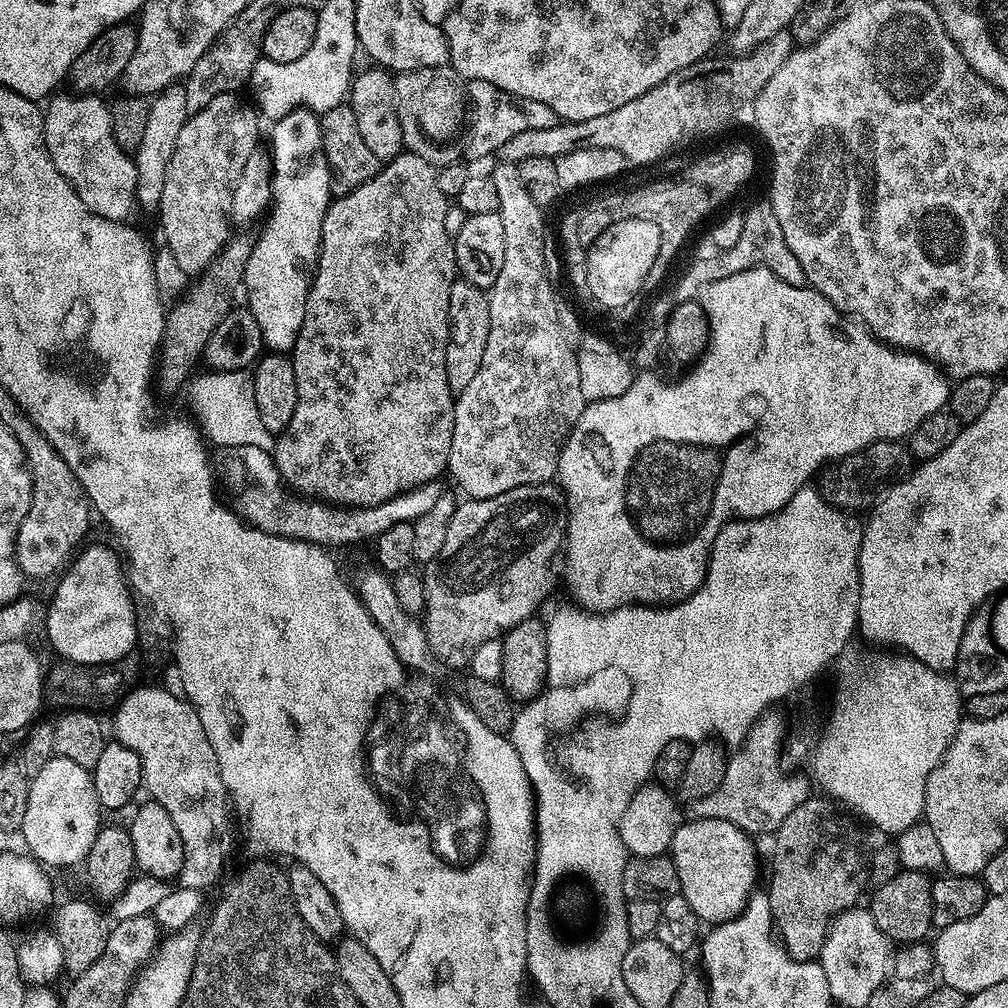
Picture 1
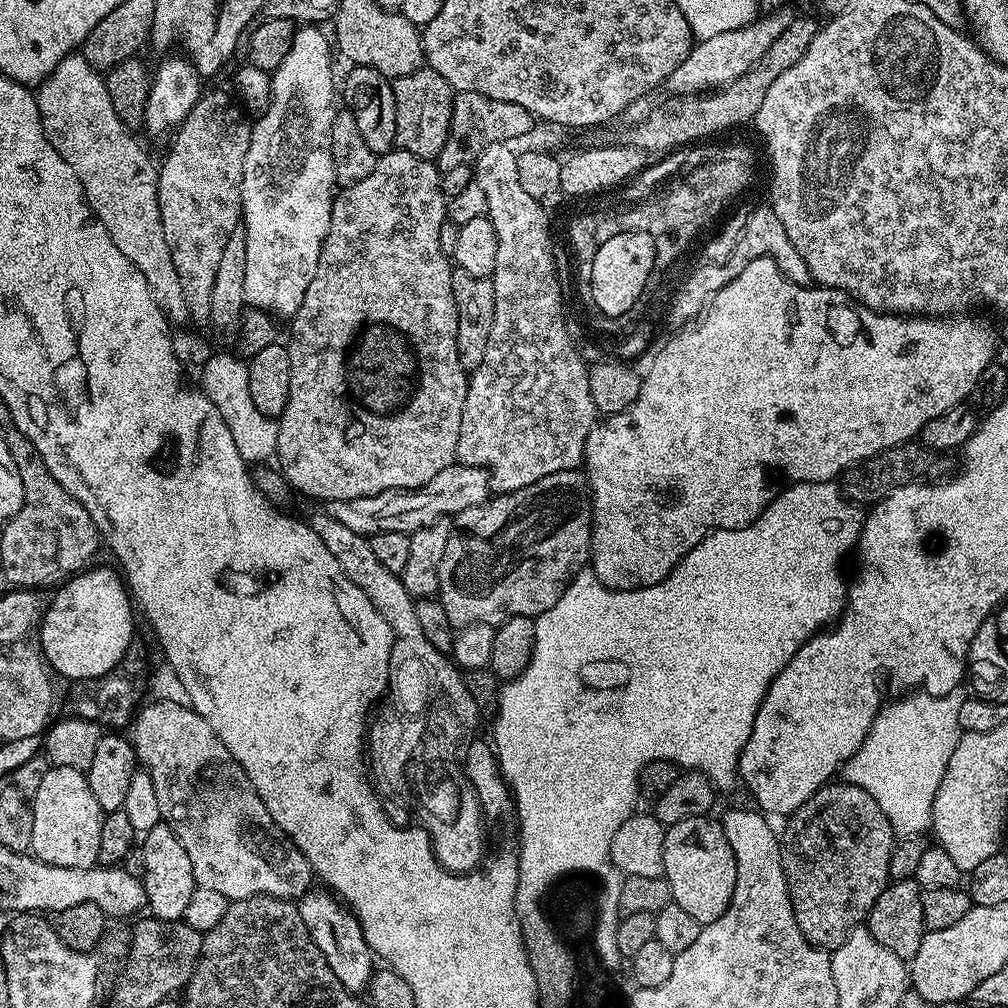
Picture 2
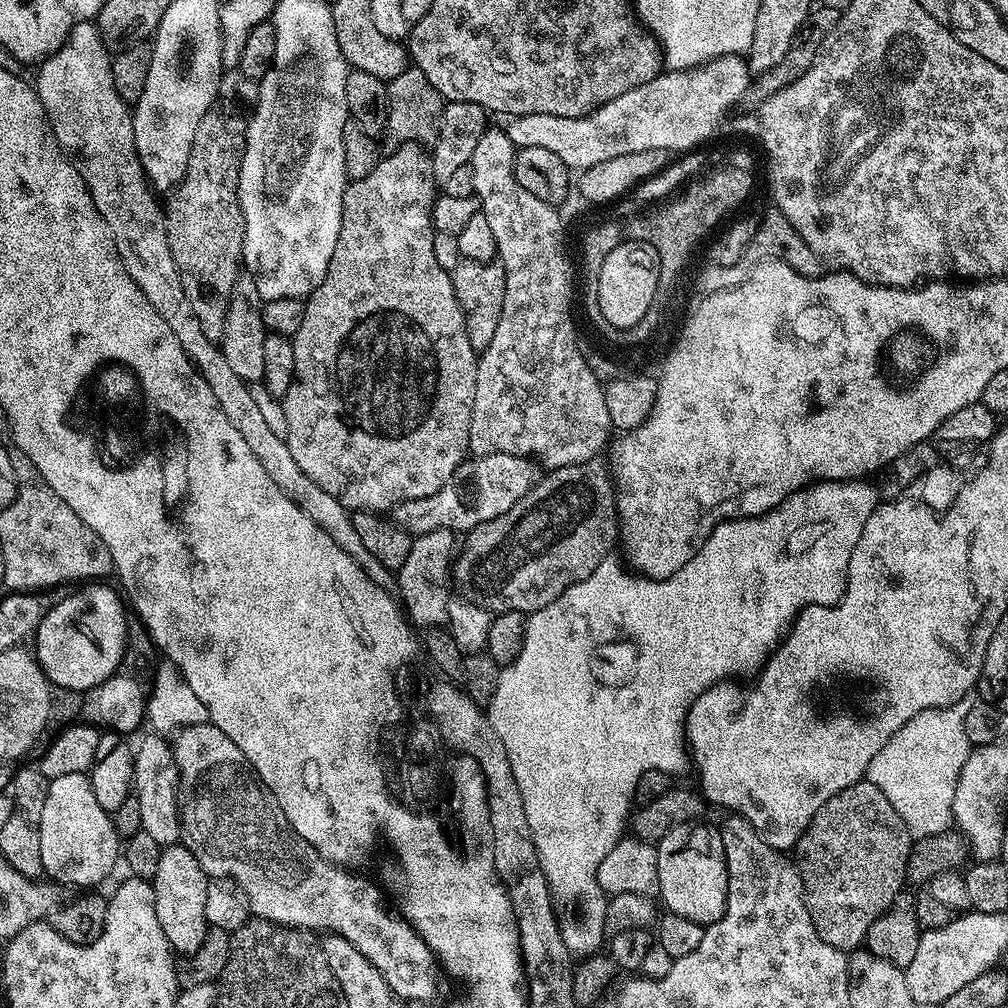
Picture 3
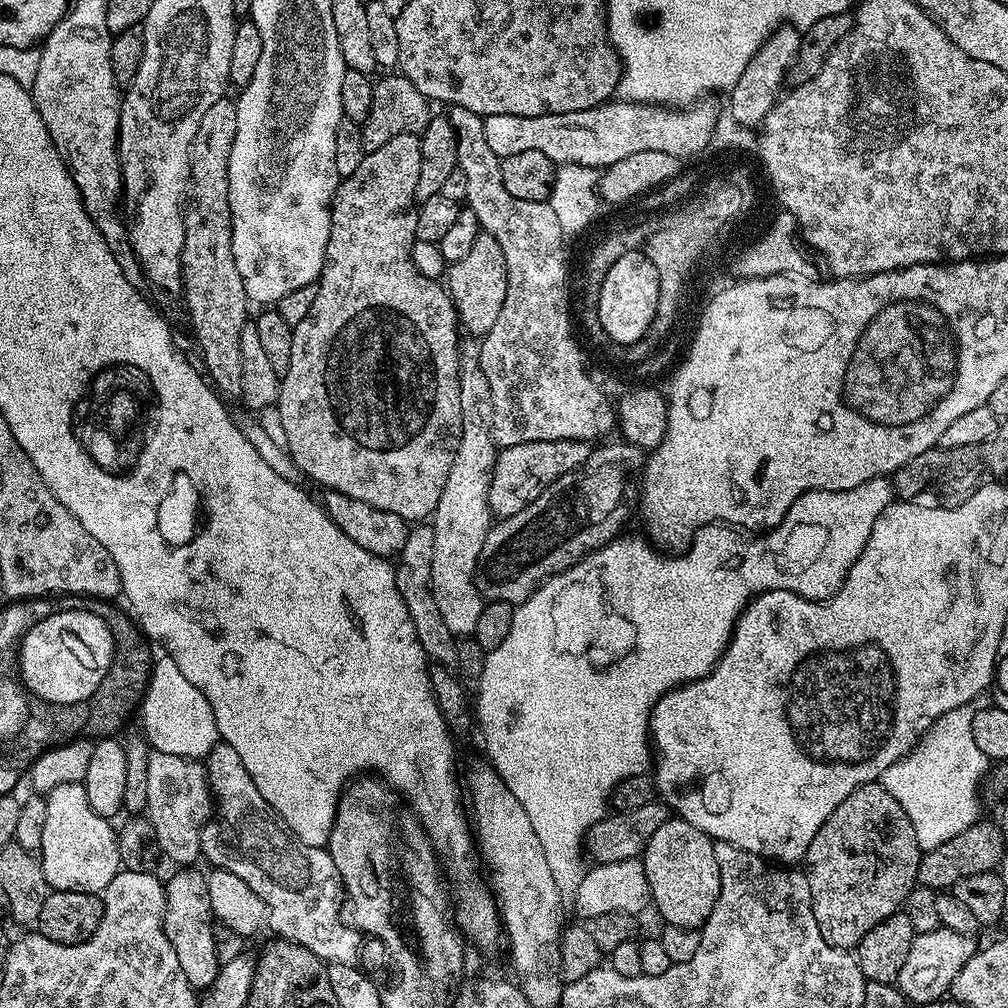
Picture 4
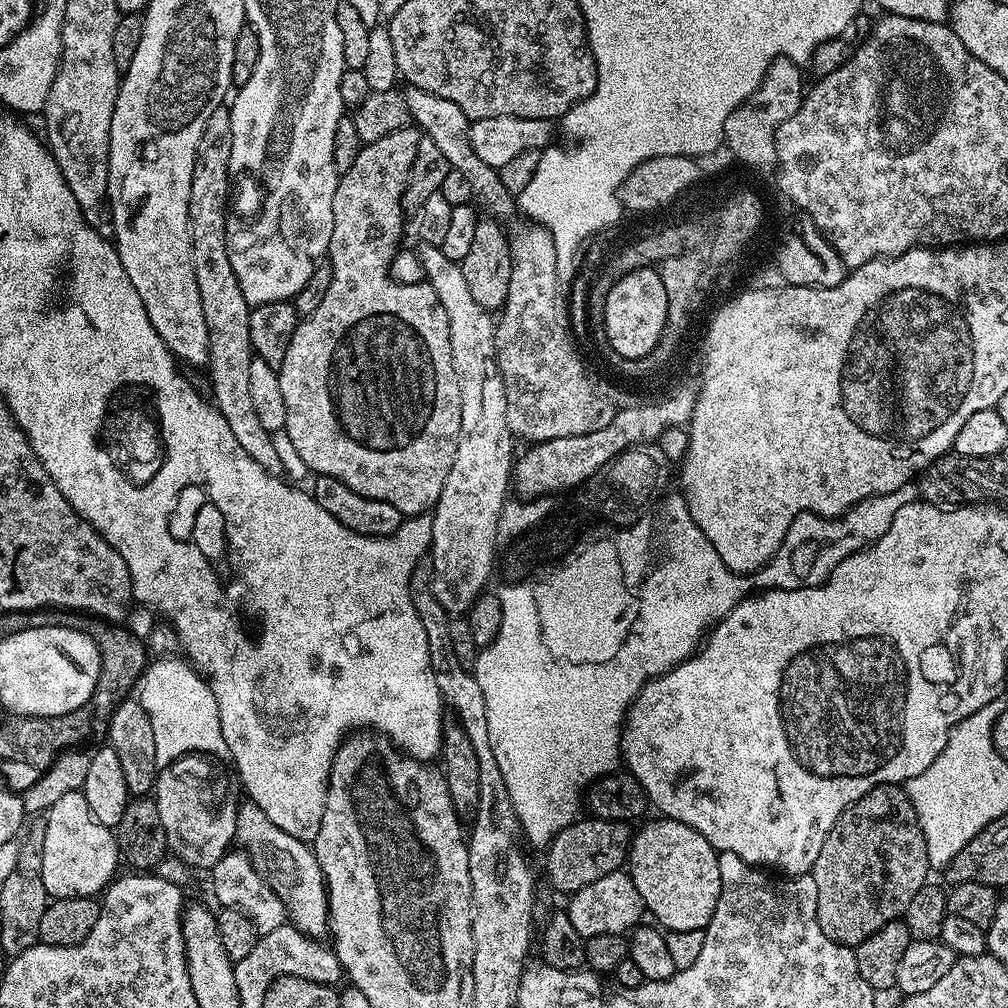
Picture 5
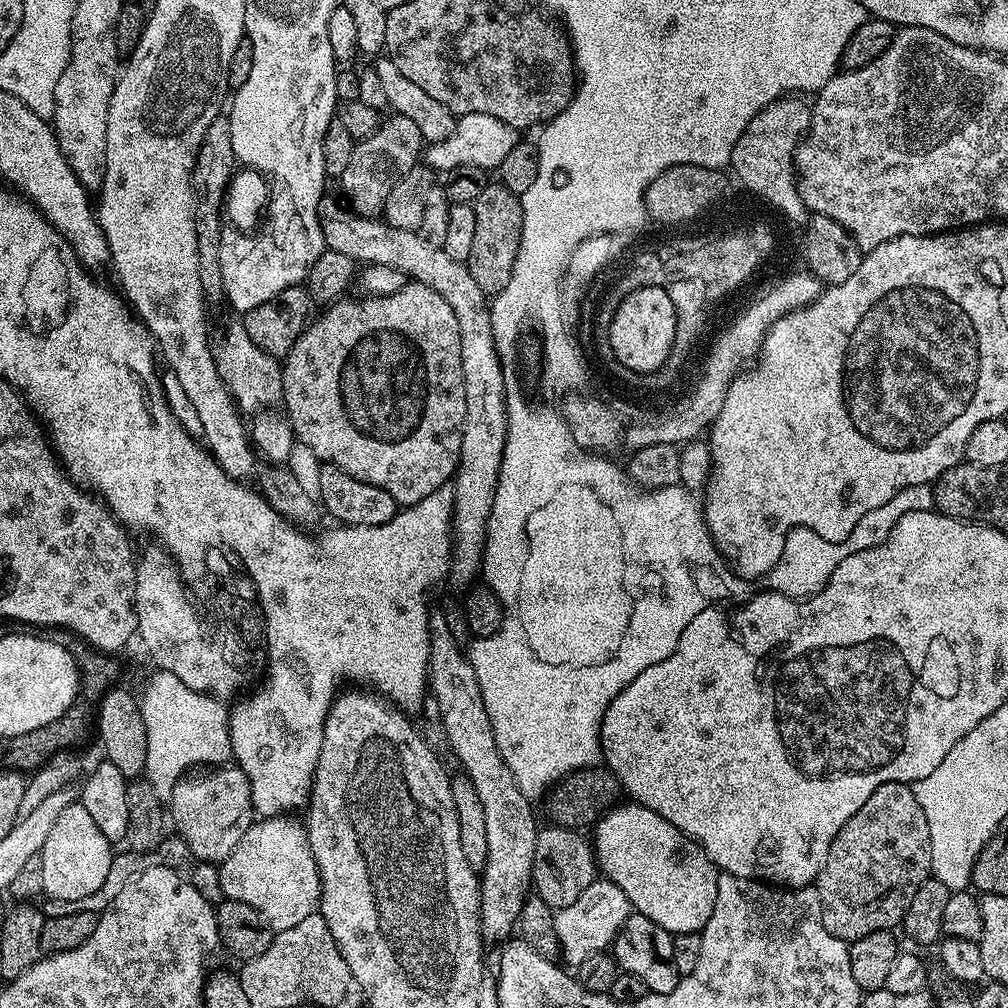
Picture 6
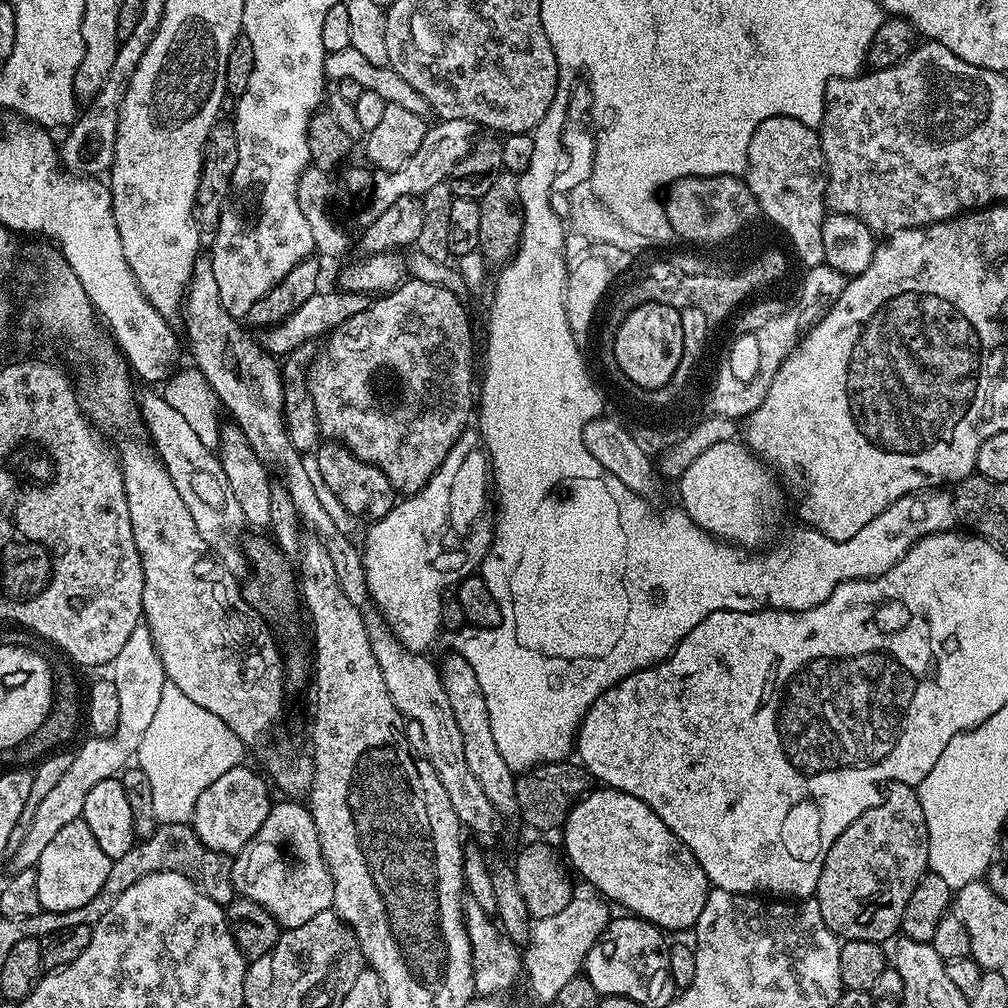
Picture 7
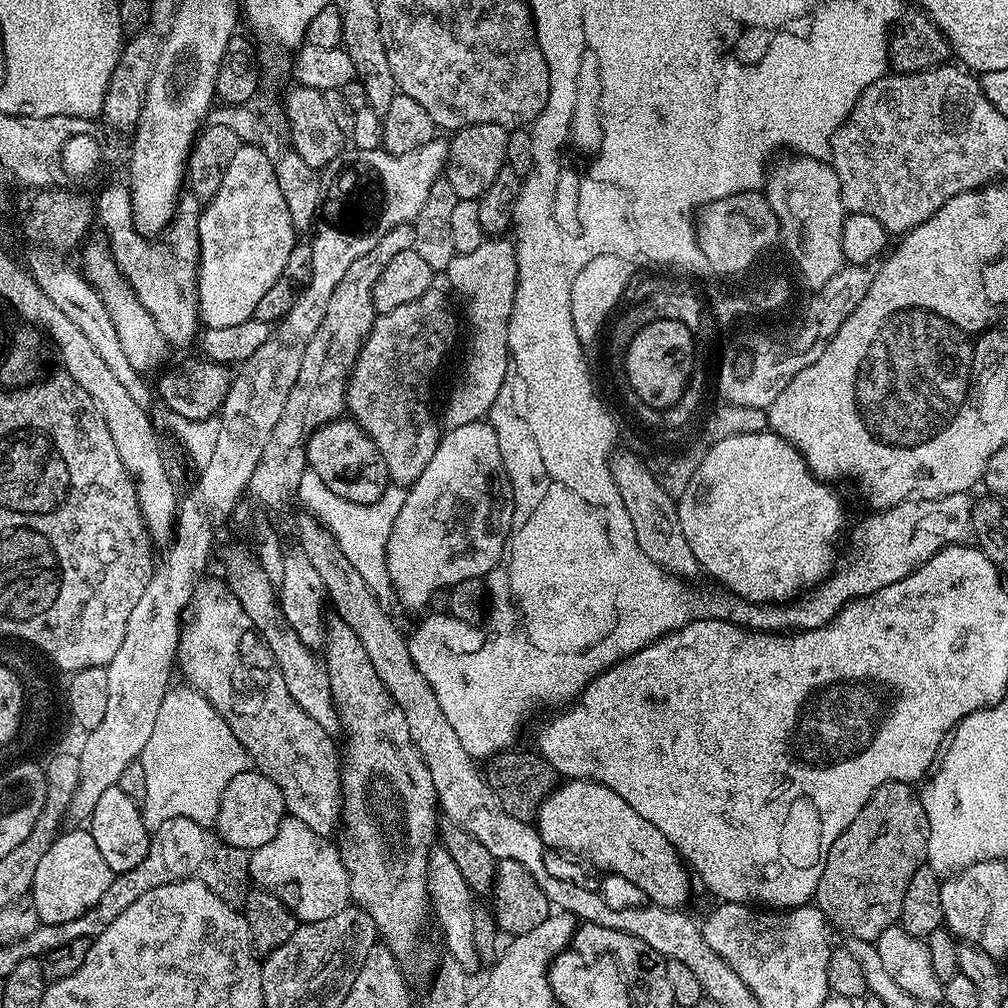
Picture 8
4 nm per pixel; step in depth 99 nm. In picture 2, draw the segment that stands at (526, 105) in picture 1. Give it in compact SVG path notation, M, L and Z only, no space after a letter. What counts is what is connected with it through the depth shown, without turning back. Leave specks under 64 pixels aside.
M457 92L452 101L452 117L446 142L438 157L441 173L451 170L453 166L472 164L491 144L507 144L517 142L534 125L534 118L526 106L518 106L514 102L498 102L498 98L490 98L486 94L473 92Z

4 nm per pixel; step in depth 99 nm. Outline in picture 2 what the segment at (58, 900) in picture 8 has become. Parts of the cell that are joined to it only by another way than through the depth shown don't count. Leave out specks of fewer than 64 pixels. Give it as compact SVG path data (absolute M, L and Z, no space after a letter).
M70 766L49 767L30 803L34 814L30 849L33 856L56 867L92 868L98 864L99 839L106 813L95 801L85 773Z

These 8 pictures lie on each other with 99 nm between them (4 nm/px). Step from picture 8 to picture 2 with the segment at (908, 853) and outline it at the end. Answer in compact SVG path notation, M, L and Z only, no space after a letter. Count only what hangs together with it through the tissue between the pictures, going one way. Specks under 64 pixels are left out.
M829 782L823 788L819 788L797 812L793 812L791 816L787 817L785 824L788 825L785 826L784 832L782 828L782 839L780 840L782 866L788 879L788 889L792 899L794 918L798 922L801 934L808 939L808 942L815 944L817 948L825 950L831 950L839 946L855 928L861 927L867 921L868 912L874 906L874 902L878 902L878 896L882 894L882 890L886 890L886 886L890 883L890 858L892 857L892 851L896 849L898 843L898 837L892 829L890 818L886 818L886 814L882 814L882 806L878 806L878 802L874 802L874 798L870 798L870 794L866 794L866 790L862 790L858 786L847 782L836 783Z

